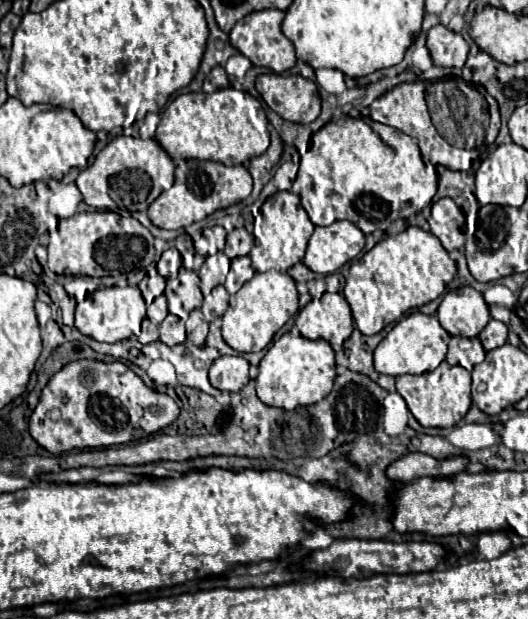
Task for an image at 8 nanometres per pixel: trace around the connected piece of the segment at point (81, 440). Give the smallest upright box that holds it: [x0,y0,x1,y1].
[28,359,180,455]

